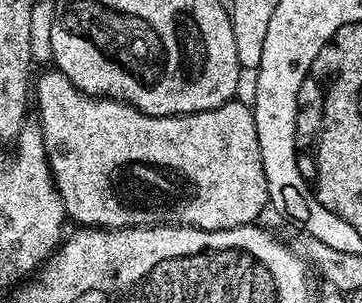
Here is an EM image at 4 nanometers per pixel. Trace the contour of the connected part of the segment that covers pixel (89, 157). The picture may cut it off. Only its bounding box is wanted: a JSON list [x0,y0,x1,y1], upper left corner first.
[33,68,268,230]

